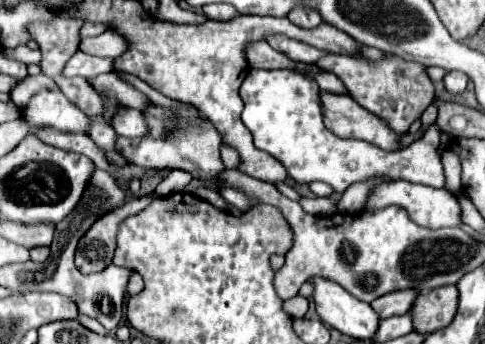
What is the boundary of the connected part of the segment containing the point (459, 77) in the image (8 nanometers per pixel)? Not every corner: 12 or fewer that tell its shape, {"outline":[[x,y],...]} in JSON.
{"outline":[[449,71],[447,91],[463,93],[469,77],[461,71]]}

